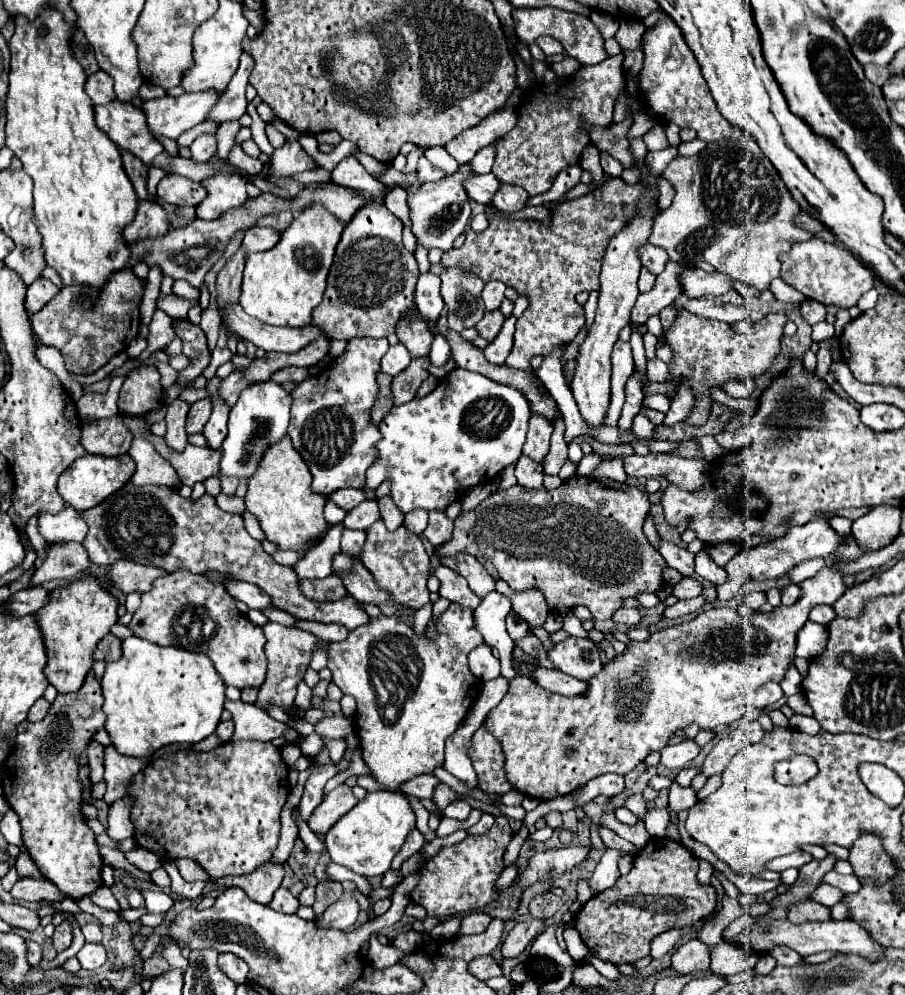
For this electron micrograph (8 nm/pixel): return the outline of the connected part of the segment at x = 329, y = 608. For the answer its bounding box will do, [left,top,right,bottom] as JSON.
[83,482,371,630]

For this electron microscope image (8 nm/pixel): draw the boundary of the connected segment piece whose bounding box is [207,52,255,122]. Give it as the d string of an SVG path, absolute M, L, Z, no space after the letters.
M245 52L241 56L241 64L239 64L235 76L231 78L221 100L217 102L217 106L211 110L211 114L207 118L215 120L215 122L225 122L225 120L241 118L245 114L245 108L247 108L245 88L247 88L247 80L253 70L253 64L255 64L255 60Z

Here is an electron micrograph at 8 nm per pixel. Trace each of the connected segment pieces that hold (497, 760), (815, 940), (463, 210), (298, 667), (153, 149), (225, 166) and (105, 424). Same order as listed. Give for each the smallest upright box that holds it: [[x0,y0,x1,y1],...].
[[469,726,511,796],[737,918,885,962],[407,164,477,252],[255,622,321,714],[95,98,165,166],[195,154,247,220],[81,416,133,456]]

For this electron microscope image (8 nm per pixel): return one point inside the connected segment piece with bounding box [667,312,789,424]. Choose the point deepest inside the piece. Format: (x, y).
(708, 352)

